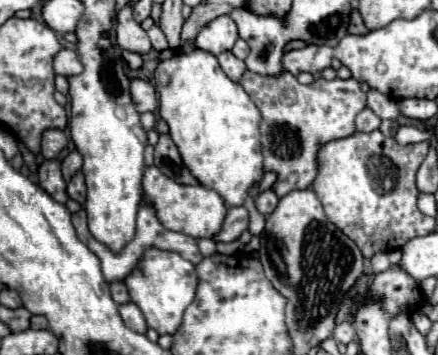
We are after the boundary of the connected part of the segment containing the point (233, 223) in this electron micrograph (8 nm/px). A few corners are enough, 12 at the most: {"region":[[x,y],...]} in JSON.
{"region":[[245,207],[227,209],[213,241],[235,241],[249,227]]}

